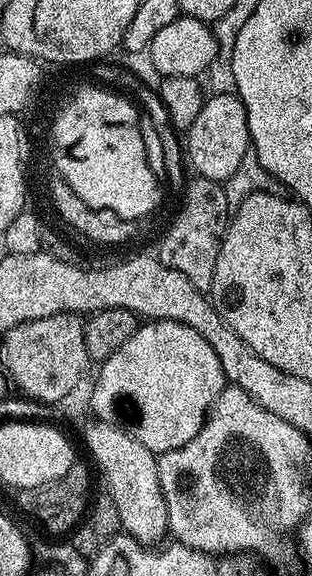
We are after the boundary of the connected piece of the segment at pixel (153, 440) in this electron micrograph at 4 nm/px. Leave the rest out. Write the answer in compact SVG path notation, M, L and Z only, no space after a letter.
M150 320L145 324L139 325L138 330L133 334L122 347L116 352L112 352L112 356L108 356L108 360L101 363L98 367L98 379L95 382L94 395L89 405L95 410L97 417L104 422L112 422L115 426L121 426L133 436L140 444L144 444L144 448L154 451L155 455L163 454L165 450L178 450L184 444L188 444L188 440L192 440L192 436L196 436L206 423L206 417L214 406L214 401L220 396L220 392L228 385L224 376L224 368L220 368L220 360L216 360L216 352L212 352L212 344L208 344L208 340L204 340L204 336L200 336L200 332L196 332L192 328L188 328L179 322L163 322L161 320Z

